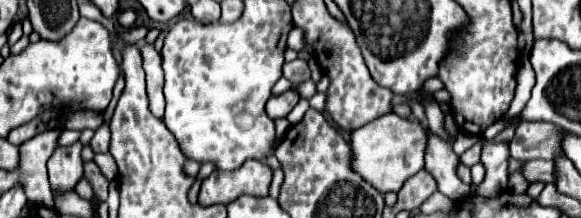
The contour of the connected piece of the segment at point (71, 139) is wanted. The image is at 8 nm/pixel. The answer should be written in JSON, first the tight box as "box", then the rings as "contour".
{"box":[57,127,79,147],"contour":[[[59,127],[59,139],[57,139],[59,147],[67,147],[67,145],[75,143],[77,139],[79,139],[79,131],[71,131],[71,129]]]}

